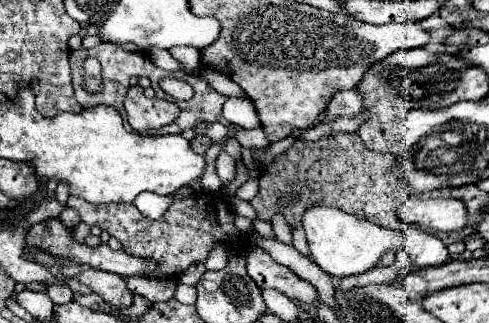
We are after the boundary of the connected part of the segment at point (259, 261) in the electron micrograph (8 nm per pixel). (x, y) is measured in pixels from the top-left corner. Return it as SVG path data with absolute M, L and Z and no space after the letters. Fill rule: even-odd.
M251 249L247 253L247 273L261 289L277 289L293 301L305 305L317 305L317 289L305 279L297 277L291 269L275 263L263 249Z

